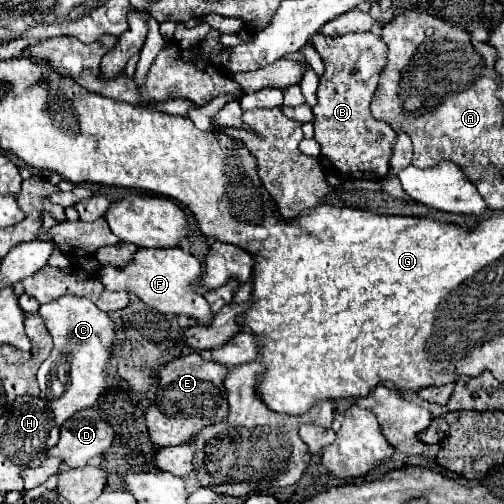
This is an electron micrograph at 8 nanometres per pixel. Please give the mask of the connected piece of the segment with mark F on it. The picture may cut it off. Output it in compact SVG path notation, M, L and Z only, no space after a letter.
M168 247L168 249L138 249L134 259L120 267L106 265L100 269L100 281L110 291L130 291L140 301L144 301L148 307L160 311L160 313L182 313L188 317L198 319L200 323L212 321L212 311L204 299L202 293L194 293L192 285L196 279L200 279L200 261L192 255L182 251L180 247Z

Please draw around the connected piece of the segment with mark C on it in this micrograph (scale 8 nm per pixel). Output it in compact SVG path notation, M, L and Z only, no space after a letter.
M64 295L52 303L40 305L40 317L44 319L44 325L54 341L50 357L38 369L40 399L52 409L56 425L62 427L62 423L76 411L92 407L106 389L104 371L114 341L114 323L110 315L100 311L92 301L72 295Z

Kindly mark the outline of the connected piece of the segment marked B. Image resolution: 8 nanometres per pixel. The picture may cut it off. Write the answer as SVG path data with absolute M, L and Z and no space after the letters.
M370 31L340 37L316 33L312 37L312 47L326 67L318 85L318 103L312 107L316 115L314 139L320 143L322 155L332 161L338 175L344 179L382 181L390 173L390 155L396 133L388 123L372 117L370 101L378 87L380 71L386 65L386 43Z

